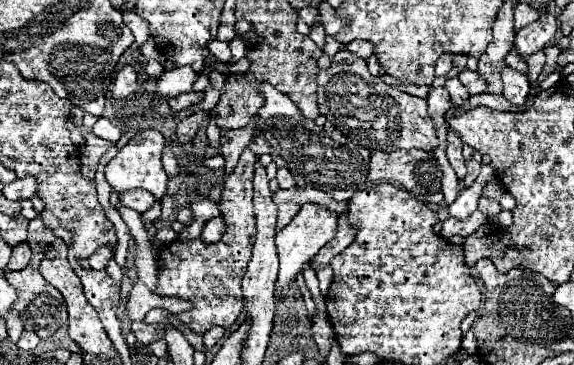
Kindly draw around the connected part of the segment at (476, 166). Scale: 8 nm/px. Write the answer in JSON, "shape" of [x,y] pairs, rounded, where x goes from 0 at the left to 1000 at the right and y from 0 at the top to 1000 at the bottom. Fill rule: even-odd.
{"shape":[[[807,403],[807,430],[810,430],[810,452],[814,452],[814,485],[810,485],[810,507],[824,507],[824,496],[831,490],[834,479],[834,463],[838,463],[838,419],[821,408],[821,403]]]}

